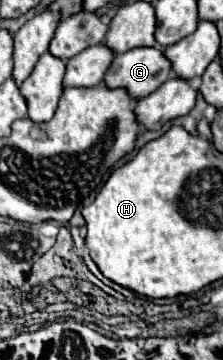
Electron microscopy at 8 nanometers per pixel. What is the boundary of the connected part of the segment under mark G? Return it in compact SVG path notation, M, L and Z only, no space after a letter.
M141 47L117 55L105 73L107 89L125 89L131 99L153 93L171 77L171 65L161 49Z

